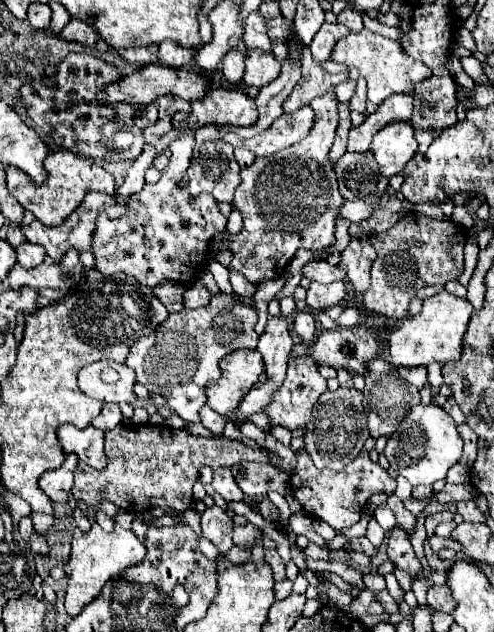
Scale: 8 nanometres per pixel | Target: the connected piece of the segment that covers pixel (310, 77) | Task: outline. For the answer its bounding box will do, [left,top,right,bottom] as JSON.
[283,48,349,112]

